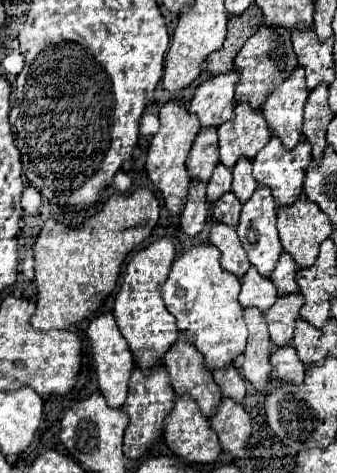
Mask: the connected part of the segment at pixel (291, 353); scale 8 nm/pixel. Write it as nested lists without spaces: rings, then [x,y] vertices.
[[[291,345],[273,347],[271,363],[273,363],[275,375],[281,381],[293,381],[293,383],[301,383],[303,381],[305,365],[301,365],[301,359],[299,359],[295,347],[291,347]]]

